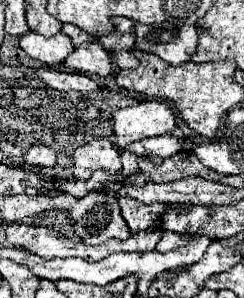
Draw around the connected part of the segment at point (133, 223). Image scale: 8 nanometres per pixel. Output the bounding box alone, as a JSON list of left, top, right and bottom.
[119,199,166,233]

